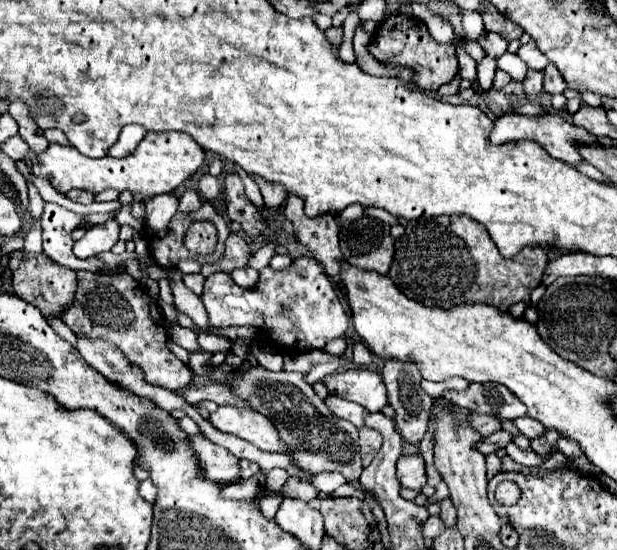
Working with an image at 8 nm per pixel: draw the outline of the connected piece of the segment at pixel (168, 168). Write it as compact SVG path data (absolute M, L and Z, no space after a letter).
M148 132L144 136L144 140L140 140L140 144L136 146L134 154L130 154L126 158L110 158L110 156L88 158L88 156L76 152L76 148L72 148L72 146L50 144L46 152L42 152L40 156L34 158L32 172L38 178L50 180L50 184L62 194L70 192L74 188L88 190L92 194L114 188L118 192L128 190L128 192L132 192L134 200L146 202L152 196L176 192L204 164L206 164L206 152L204 152L204 148L200 148L200 144L196 140L192 140L192 136L182 134L182 132L164 132L164 134Z

